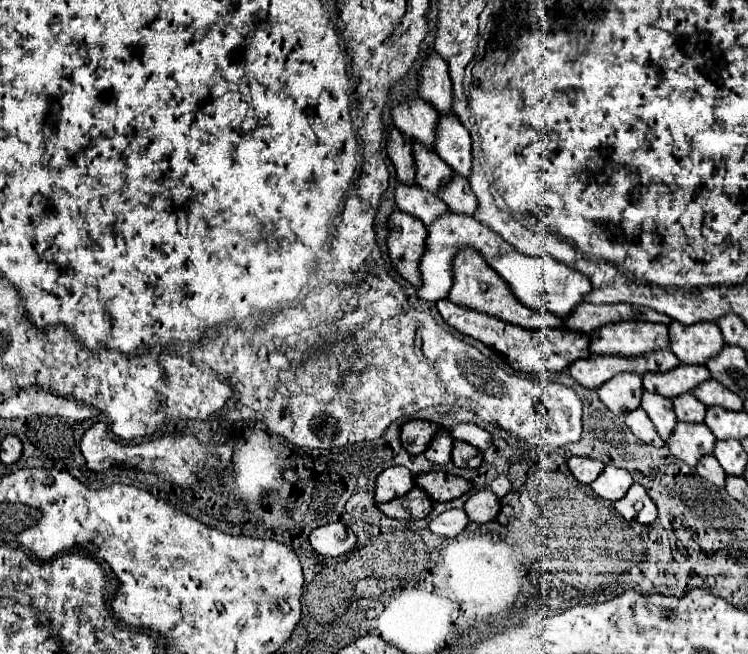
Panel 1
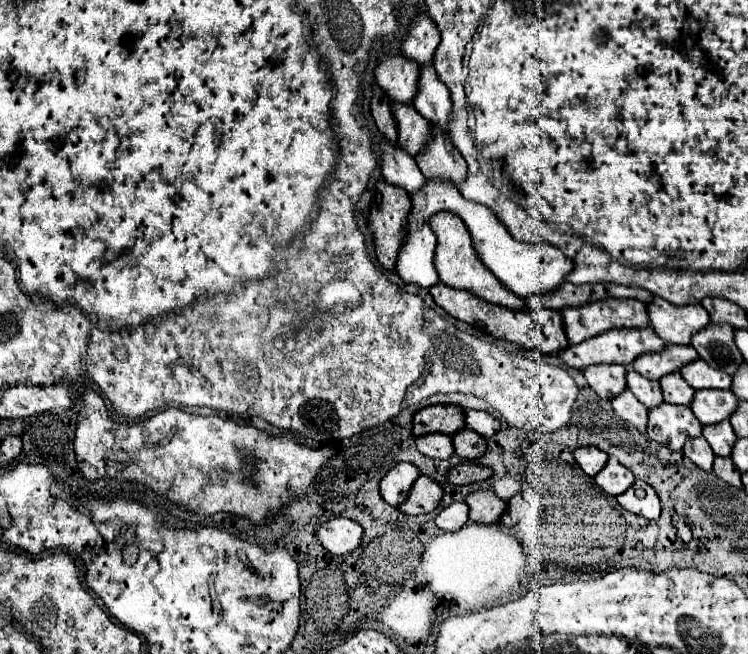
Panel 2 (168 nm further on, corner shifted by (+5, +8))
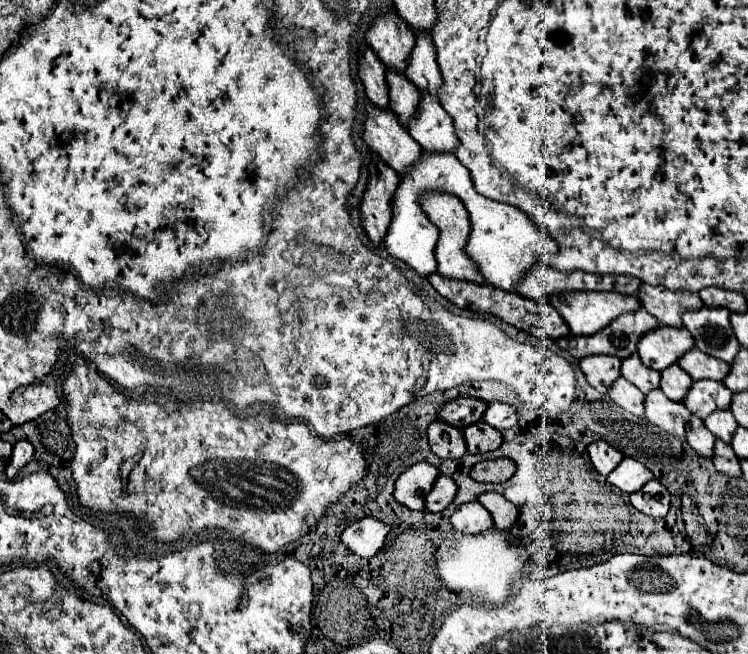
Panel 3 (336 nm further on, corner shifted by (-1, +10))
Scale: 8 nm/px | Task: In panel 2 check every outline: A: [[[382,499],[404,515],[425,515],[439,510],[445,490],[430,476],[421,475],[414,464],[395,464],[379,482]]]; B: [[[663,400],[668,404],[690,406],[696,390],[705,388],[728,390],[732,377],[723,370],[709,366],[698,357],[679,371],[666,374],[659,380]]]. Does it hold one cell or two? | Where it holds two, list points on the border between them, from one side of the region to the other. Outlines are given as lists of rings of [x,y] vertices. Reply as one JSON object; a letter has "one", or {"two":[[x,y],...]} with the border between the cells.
{"A":{"two":[[421,475],[413,482],[405,500],[397,507]]},"B":{"two":[[679,370],[681,377],[695,390]]}}

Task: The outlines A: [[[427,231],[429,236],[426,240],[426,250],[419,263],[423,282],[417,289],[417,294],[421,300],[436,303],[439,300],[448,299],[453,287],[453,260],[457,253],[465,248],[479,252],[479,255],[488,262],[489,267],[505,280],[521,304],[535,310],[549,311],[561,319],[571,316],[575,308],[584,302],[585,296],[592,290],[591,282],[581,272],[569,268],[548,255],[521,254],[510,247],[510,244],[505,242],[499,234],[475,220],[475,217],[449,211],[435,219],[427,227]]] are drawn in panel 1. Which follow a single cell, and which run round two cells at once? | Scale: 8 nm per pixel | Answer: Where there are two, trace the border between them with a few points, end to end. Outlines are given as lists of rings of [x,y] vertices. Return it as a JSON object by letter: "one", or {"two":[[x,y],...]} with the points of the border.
{"A":"one"}

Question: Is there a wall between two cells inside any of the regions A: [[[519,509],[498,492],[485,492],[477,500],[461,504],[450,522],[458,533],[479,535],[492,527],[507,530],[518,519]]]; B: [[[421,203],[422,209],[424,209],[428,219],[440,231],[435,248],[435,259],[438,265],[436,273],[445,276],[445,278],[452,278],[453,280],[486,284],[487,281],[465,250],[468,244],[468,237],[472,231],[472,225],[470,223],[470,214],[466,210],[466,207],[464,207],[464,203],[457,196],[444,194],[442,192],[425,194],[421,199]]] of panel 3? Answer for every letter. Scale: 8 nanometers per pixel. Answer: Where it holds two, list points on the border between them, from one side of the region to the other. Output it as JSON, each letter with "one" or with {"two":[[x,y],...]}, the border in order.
{"A":{"two":[[477,500],[491,516],[494,526]]},"B":"one"}

